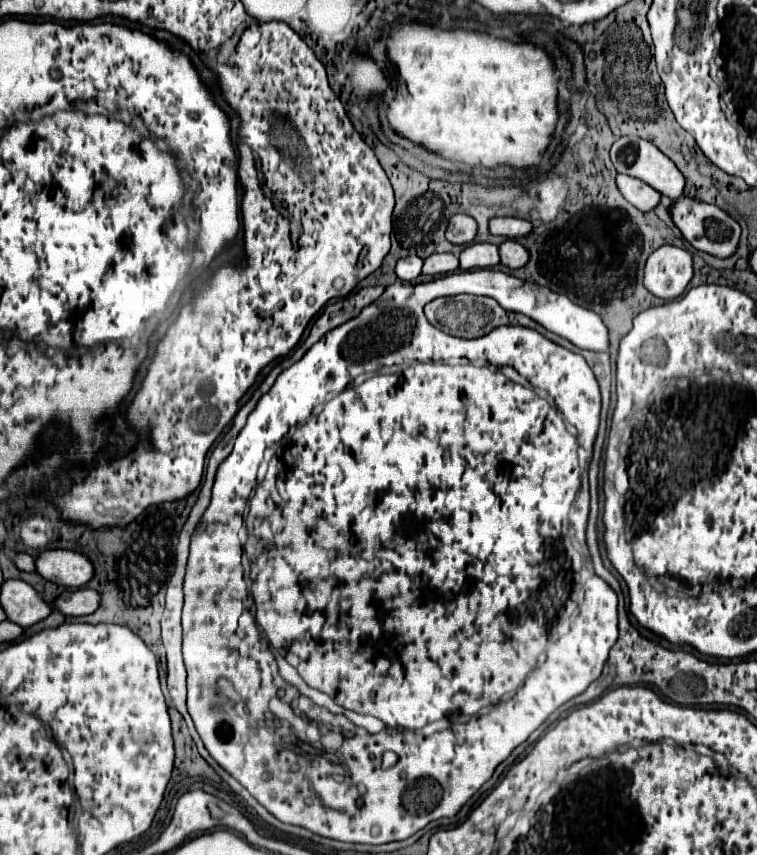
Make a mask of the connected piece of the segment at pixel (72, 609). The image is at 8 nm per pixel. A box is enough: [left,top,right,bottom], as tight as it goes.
[56,588,100,616]

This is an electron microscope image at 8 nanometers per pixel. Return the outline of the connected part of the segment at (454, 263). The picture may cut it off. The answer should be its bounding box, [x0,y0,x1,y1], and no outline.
[422,254,460,276]

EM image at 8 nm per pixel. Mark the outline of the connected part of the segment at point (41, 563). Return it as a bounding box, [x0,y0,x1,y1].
[36,550,92,588]

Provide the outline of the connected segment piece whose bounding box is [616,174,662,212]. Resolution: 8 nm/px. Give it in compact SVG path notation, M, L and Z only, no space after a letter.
M618 174L616 184L618 184L622 196L642 212L652 212L660 204L662 194L656 192L646 182L638 180L638 178L632 178L632 176L626 176L626 174Z

